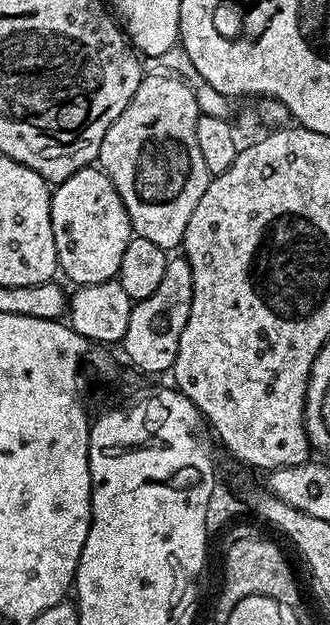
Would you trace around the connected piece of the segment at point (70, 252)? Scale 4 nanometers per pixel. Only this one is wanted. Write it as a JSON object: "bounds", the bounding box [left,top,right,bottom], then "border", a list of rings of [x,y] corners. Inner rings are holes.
{"bounds":[50,166,132,286],"border":[[[97,166],[76,170],[76,174],[51,191],[50,209],[61,275],[66,275],[74,286],[115,279],[120,258],[124,258],[124,246],[132,238],[132,229],[124,202],[106,173]]]}

